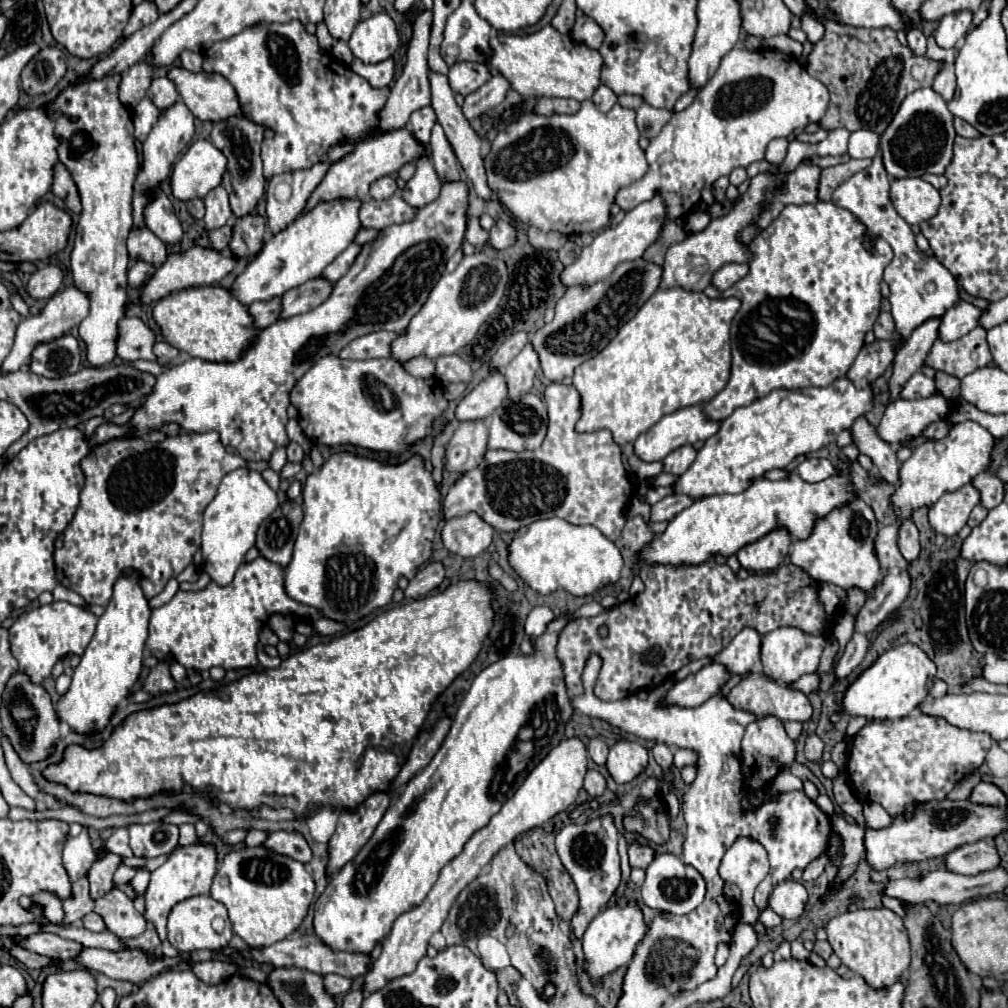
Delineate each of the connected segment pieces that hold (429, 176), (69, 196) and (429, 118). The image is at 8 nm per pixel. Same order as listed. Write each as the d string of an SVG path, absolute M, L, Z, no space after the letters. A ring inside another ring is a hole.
M422 155L420 159L416 159L416 173L410 181L406 181L406 185L400 189L402 199L412 205L412 207L422 207L428 205L430 201L434 201L440 193L440 183L438 183L438 175L434 171L434 165L430 161L428 155Z
M62 163L54 165L54 183L52 183L52 193L56 197L60 197L66 205L68 211L72 213L80 213L80 197L78 197L78 189L68 173L68 169Z
M428 105L428 107L422 107L418 111L414 111L410 115L410 121L408 121L408 129L412 131L414 139L424 145L428 149L428 143L430 143L430 131L432 131L432 125L436 123L436 117L434 117L434 109Z

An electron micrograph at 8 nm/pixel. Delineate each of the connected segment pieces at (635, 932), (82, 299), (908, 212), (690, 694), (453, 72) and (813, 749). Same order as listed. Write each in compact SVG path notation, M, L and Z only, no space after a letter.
M636 901L612 905L612 907L606 907L604 911L600 911L590 921L590 925L584 933L584 939L582 939L586 969L588 969L590 977L594 977L594 981L602 981L604 975L616 971L618 967L628 965L634 957L636 945L644 939L644 935L646 935L646 923L644 923L644 915Z
M70 285L70 287L66 287L64 291L56 293L56 295L46 303L46 307L42 309L40 315L28 317L28 319L24 319L24 321L18 325L16 339L14 339L14 347L12 347L10 355L6 357L6 361L4 361L4 365L2 365L2 371L4 371L4 373L12 373L12 371L18 371L18 369L28 367L28 363L30 363L30 353L32 353L32 349L34 349L38 343L52 341L52 339L64 335L64 331L68 333L72 327L78 327L88 313L90 313L88 295L86 295L84 291L80 291L76 285Z
M920 177L892 179L890 183L890 199L900 217L904 217L910 225L922 223L938 211L940 193L930 183Z
M706 665L698 673L688 675L682 681L676 681L660 701L660 705L680 705L680 707L698 707L708 701L712 695L720 693L720 687L728 681L726 673L718 665Z
M462 61L462 63L454 63L450 67L448 79L450 79L450 87L456 93L466 97L466 95L476 91L478 87L482 87L490 79L490 69L484 63Z
M810 735L810 737L806 739L806 749L804 749L804 753L806 753L806 759L808 759L808 761L822 763L822 749L824 749L824 743L822 743L820 737Z

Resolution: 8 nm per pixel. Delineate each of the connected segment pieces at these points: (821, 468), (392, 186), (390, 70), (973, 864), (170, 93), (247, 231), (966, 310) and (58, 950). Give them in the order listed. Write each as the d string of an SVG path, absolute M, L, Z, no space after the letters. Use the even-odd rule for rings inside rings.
M806 459L804 463L798 465L796 473L806 481L806 483L818 483L822 479L828 479L832 475L838 475L840 471L834 467L830 459Z
M380 177L370 185L370 195L374 199L386 199L398 191L396 179L394 177Z
M354 59L350 67L360 77L366 77L370 81L370 85L374 85L374 87L386 87L386 85L390 85L390 81L394 77L394 61L392 59L382 61L378 65L366 65L366 63Z
M976 841L950 851L944 857L944 863L948 871L960 875L978 875L982 871L996 869L1000 865L1000 857L994 845L990 845L988 841Z
M160 77L152 81L148 89L148 97L158 109L166 109L178 101L178 91L168 77Z
M248 213L244 217L238 217L232 231L230 251L238 259L250 259L262 247L264 229L266 229L266 221L258 213Z
M958 301L952 309L948 309L938 327L938 337L946 343L958 341L966 333L970 333L978 325L978 317L982 315L982 309L970 305L968 301Z
M34 933L34 935L28 935L28 937L24 937L20 941L20 947L28 949L32 953L38 953L38 955L60 959L60 961L72 959L72 957L76 957L82 951L80 943L62 939L62 937L54 935L54 933Z

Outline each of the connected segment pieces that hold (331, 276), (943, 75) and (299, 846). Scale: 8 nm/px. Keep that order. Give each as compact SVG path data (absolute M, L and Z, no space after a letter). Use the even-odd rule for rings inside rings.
M348 245L322 273L320 273L320 277L322 279L326 279L326 281L338 281L338 277L342 277L342 273L346 273L346 269L350 269L350 265L354 263L354 257L358 255L358 249L360 249L360 245Z
M942 67L940 73L936 75L934 83L932 83L932 89L936 93L940 93L944 97L944 101L950 101L954 97L954 91L956 91L956 75L954 75L954 69L952 67Z
M288 831L270 833L262 845L266 849L274 851L274 853L286 855L286 857L296 859L300 863L308 863L312 859L312 851L310 851L306 839L300 833L296 833L296 831L294 833L288 833Z

